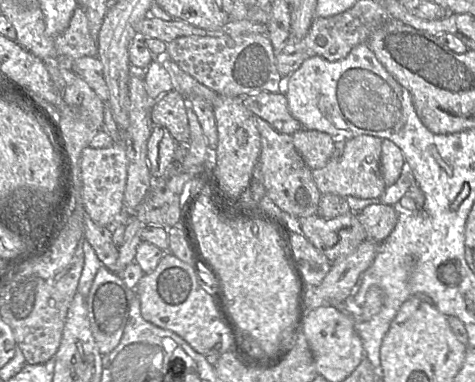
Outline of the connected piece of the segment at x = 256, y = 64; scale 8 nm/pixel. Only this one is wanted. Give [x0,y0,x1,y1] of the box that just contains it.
[166,34,282,98]

